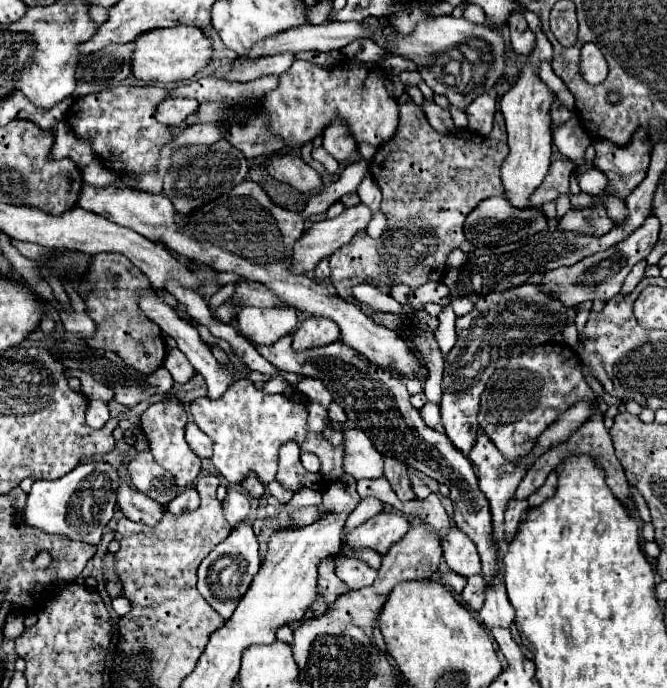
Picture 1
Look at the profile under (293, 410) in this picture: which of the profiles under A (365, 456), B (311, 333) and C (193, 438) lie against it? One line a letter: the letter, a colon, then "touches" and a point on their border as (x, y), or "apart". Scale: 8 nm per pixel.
A: touches (343, 458)
B: apart
C: touches (206, 435)

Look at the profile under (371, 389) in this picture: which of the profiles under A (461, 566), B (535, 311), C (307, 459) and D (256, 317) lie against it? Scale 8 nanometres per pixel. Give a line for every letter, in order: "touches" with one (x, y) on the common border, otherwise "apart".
A: touches (474, 545)
B: touches (454, 444)
C: apart
D: touches (274, 342)

